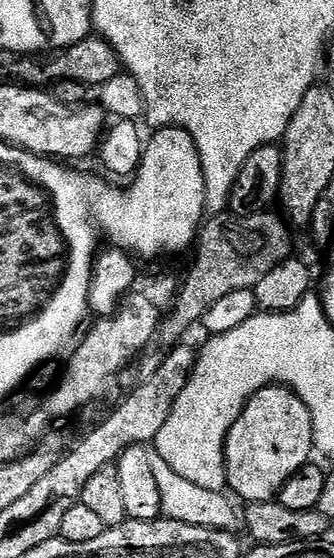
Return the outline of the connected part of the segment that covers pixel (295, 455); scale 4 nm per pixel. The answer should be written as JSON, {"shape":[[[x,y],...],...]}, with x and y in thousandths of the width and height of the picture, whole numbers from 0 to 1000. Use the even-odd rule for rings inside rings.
{"shape":[[[850,690],[775,697],[734,722],[674,785],[683,878],[713,896],[737,894],[731,900],[746,905],[826,896],[847,869],[859,869],[859,855],[928,828],[940,808],[937,756],[919,726]]]}

